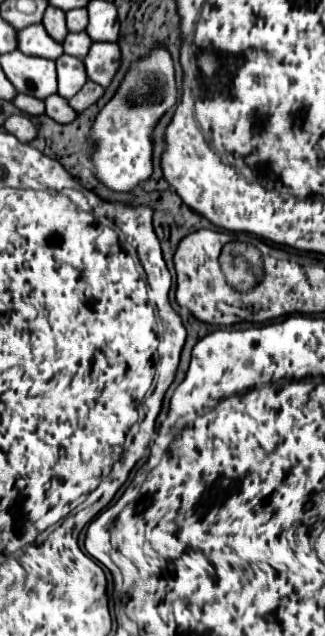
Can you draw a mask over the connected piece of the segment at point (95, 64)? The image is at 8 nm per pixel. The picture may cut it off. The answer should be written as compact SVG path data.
M92 43L88 55L84 57L88 79L108 87L114 73L120 67L120 49L116 43Z

